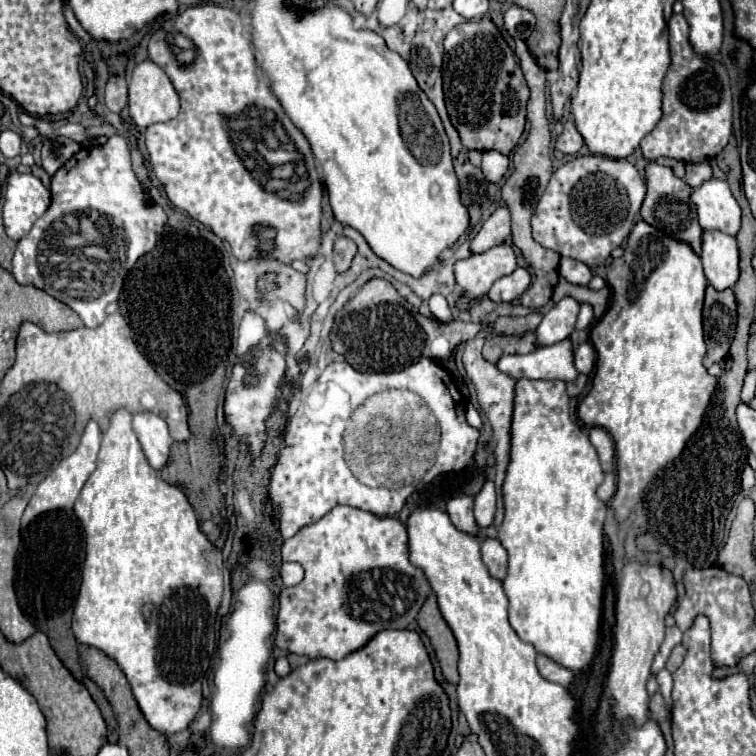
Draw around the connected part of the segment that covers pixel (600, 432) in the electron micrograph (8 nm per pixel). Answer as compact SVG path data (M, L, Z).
M592 427L590 429L590 441L592 441L592 445L596 447L596 451L598 451L598 457L600 457L600 463L602 463L602 469L608 473L608 471L612 471L614 469L614 455L616 455L616 451L614 451L614 441L612 441L612 437L602 429L602 427Z

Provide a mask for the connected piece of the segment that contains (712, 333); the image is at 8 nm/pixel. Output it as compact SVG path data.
M714 287L706 289L704 301L704 335L708 353L704 365L710 367L712 363L720 363L732 345L736 329L736 299L734 293L716 291Z

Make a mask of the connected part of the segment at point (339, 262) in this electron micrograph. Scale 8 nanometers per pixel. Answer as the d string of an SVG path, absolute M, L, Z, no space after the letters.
M346 237L336 239L336 243L334 243L334 265L336 265L336 271L346 271L350 267L350 261L352 261L354 253L356 253L354 241L350 241Z

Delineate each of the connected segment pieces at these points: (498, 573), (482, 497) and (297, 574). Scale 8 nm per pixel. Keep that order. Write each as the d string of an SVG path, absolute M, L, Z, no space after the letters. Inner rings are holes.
M486 537L482 541L480 553L490 575L502 581L506 577L506 567L508 567L508 551L502 547L502 543L494 537Z
M486 479L484 485L482 485L482 491L474 499L474 517L476 517L476 523L480 527L492 525L494 511L496 511L496 489L494 489L494 483L490 479Z
M282 563L280 575L282 575L282 583L286 587L292 587L304 579L304 569L300 563Z

